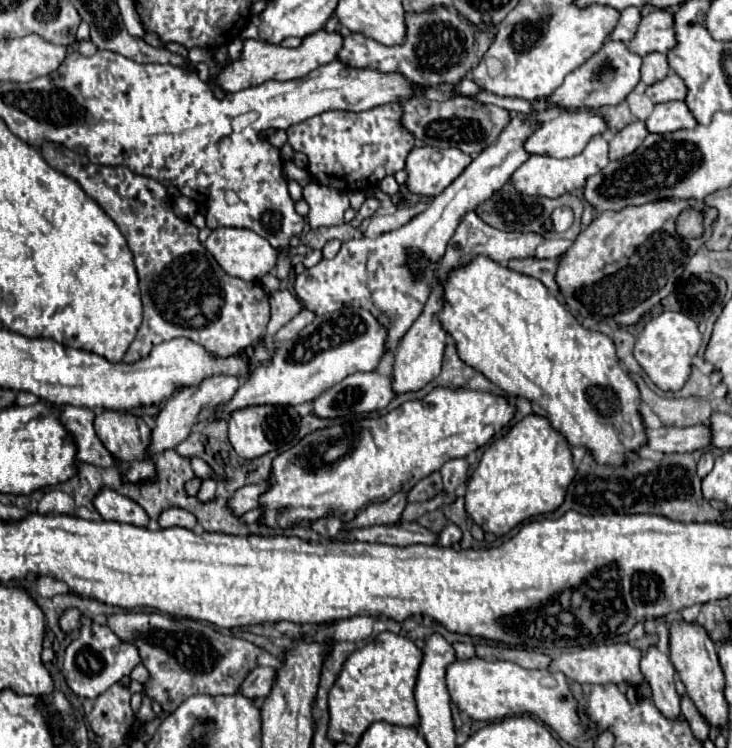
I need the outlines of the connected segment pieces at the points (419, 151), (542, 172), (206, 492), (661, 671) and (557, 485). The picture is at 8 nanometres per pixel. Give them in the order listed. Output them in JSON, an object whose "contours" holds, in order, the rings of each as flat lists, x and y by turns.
{"contours":[[[413,147,405,161,407,189,415,195,435,197,463,169,471,163,471,157,459,149,435,149,435,147]],[[597,135,589,141,589,145,579,153,577,157,569,159,555,159,555,157,545,157,545,155,531,155,513,175,511,175,511,185,515,187,517,193,521,195,541,195,541,197,561,197,565,193,571,193,575,189,583,189,585,181,601,171,609,163,607,157,607,141]],[[201,479,201,491,197,493,201,501,209,501,215,497,215,487,217,487,217,481,215,479]],[[649,647,649,651,641,659,641,671,651,685,655,707,667,719,679,719,681,707,679,707,679,695,673,683,675,669,669,661,669,655,661,653,657,647]],[[527,415,519,423,515,423,501,439,493,441,485,449,477,469,469,477,465,509,471,515,471,519,477,525,481,525,483,531,489,531,495,535,505,535,515,525,519,525,521,521,525,521,529,517,555,511,563,503,565,491,567,491,569,483,573,481,573,477,575,477,575,467,573,467,571,447,567,445,567,439,549,425,547,417]]]}

